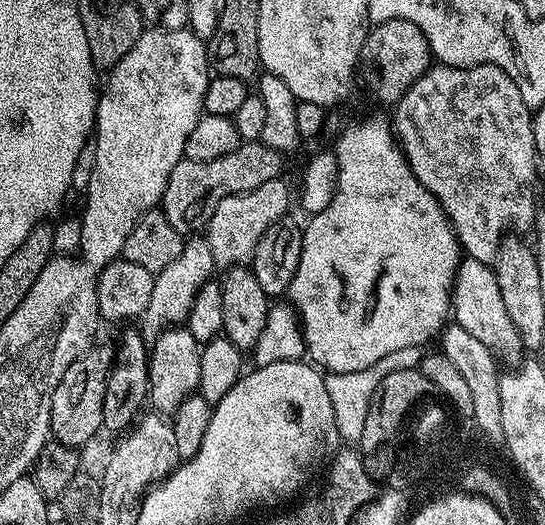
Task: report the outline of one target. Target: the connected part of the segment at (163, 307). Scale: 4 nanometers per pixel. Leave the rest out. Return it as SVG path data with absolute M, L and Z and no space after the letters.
M186 238L179 257L175 257L175 261L167 265L167 269L154 274L151 301L147 301L145 314L139 319L141 336L147 341L153 341L165 328L184 324L191 313L195 293L199 293L199 289L203 289L203 285L214 278L213 271L215 272L215 264L208 238Z

